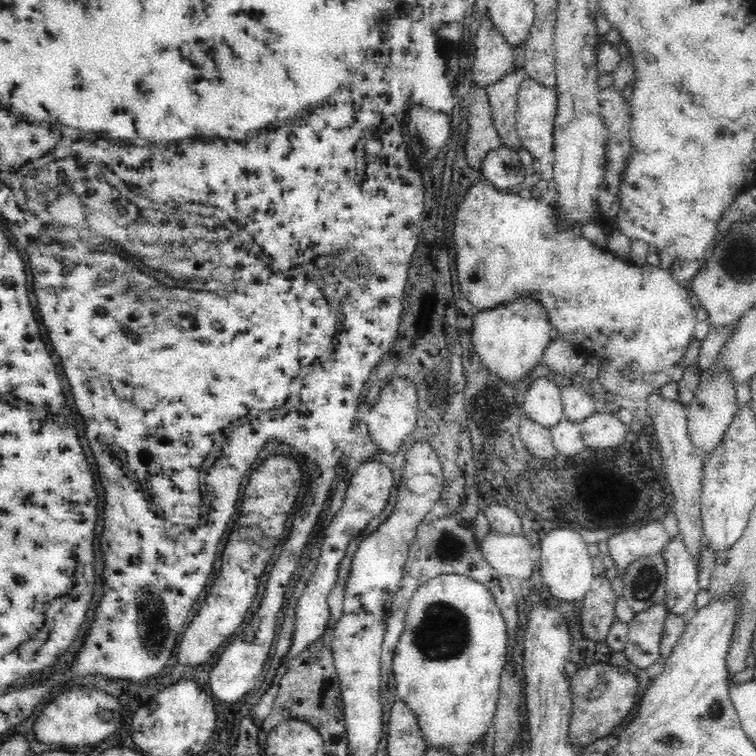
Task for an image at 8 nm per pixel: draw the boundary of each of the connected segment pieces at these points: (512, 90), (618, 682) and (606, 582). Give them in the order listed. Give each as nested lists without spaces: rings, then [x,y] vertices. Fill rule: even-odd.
[[[516,66],[512,72],[486,88],[496,131],[500,134],[502,145],[514,151],[521,146],[516,127],[518,87],[528,78],[526,69]]]
[[[594,663],[583,667],[576,672],[576,676],[569,675],[573,702],[569,736],[573,746],[586,747],[604,736],[608,737],[611,730],[632,712],[640,696],[637,677],[626,669],[608,663]]]
[[[606,570],[594,576],[590,590],[586,592],[582,604],[582,631],[593,642],[603,642],[615,616],[616,594],[611,581],[606,577]]]

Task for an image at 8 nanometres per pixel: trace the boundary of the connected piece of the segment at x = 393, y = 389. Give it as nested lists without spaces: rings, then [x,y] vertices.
[[[396,378],[379,392],[378,400],[372,408],[372,416],[368,420],[368,428],[372,440],[382,448],[380,450],[392,456],[396,452],[402,452],[400,446],[416,430],[416,412],[418,412],[418,396],[410,380]]]

